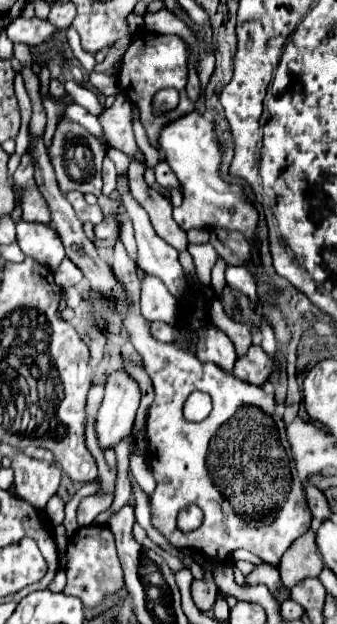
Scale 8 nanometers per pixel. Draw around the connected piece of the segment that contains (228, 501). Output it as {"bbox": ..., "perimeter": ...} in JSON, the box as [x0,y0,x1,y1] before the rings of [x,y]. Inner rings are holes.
{"bbox":[28,137,312,561],"perimeter":[[[38,137],[36,141],[30,141],[28,153],[32,153],[32,159],[36,165],[34,179],[36,179],[36,185],[42,193],[42,197],[48,201],[48,209],[52,213],[52,227],[58,231],[58,235],[64,243],[66,257],[90,281],[92,291],[98,291],[104,297],[116,301],[116,313],[124,321],[124,327],[130,331],[130,341],[138,349],[138,353],[142,355],[146,373],[150,375],[150,379],[154,383],[156,399],[152,403],[150,417],[148,417],[150,447],[146,453],[146,457],[150,459],[150,469],[152,469],[154,479],[158,483],[154,497],[152,497],[152,523],[154,523],[154,527],[160,529],[172,545],[176,545],[180,549],[184,545],[192,547],[210,561],[226,561],[228,555],[236,549],[246,549],[246,551],[262,557],[264,561],[280,561],[280,557],[292,545],[292,541],[310,529],[312,515],[310,515],[304,491],[302,491],[302,481],[300,481],[298,471],[294,467],[294,459],[290,455],[290,445],[286,439],[284,421],[280,415],[276,415],[274,397],[256,385],[248,385],[244,381],[238,381],[234,375],[224,373],[214,363],[202,363],[194,353],[184,351],[184,349],[176,347],[174,343],[158,343],[150,335],[148,323],[140,315],[138,307],[132,307],[126,301],[124,287],[116,281],[110,263],[98,255],[92,241],[84,235],[82,223],[78,221],[72,205],[66,201],[64,193],[58,189],[52,163],[50,163],[50,157],[46,153],[44,139]],[[192,391],[206,391],[212,395],[212,401],[214,401],[212,413],[200,423],[186,421],[182,415],[182,405]],[[190,503],[196,503],[202,509],[204,521],[198,529],[194,529],[190,533],[182,533],[176,527],[176,515],[182,507],[186,507]]]}

